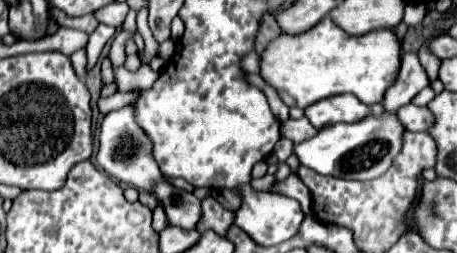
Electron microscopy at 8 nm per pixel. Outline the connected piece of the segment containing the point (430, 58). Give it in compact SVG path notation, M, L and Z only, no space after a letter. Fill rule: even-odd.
M423 44L421 48L419 48L419 62L423 64L423 70L427 72L427 76L429 76L429 82L433 82L435 78L437 78L437 72L439 72L439 58L437 56L433 56L429 50L427 50L427 44Z

